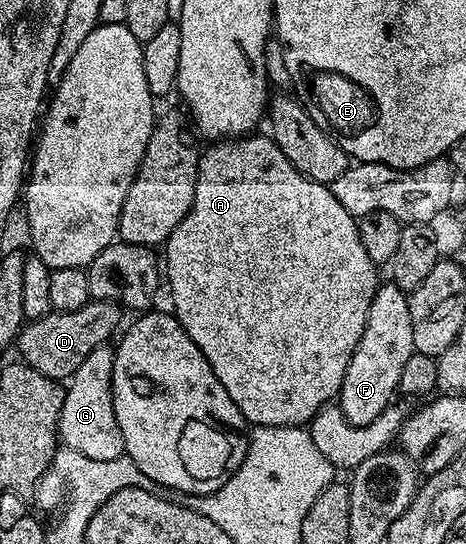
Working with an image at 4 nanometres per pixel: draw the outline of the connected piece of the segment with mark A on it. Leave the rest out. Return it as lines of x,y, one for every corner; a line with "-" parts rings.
242,135
232,139
222,139
210,144
209,150
202,152
197,158
197,182
195,183
195,199
189,213
175,231
163,243
163,273
167,278
167,289
173,296
171,312
177,321
191,335
195,347
203,351
207,363
215,371
219,383
227,387
227,395
235,399
235,407
245,416
250,426
259,425
295,425
304,426
313,420
314,415
330,404
340,394
343,375
347,375
347,363
351,363
351,355
357,349
359,339
363,335
363,327
367,323
367,311
371,311
371,299
379,284
379,266
367,255
363,247
363,239
359,239
357,218
352,217
335,199
332,188
320,185
310,177
305,177
279,151
272,136

